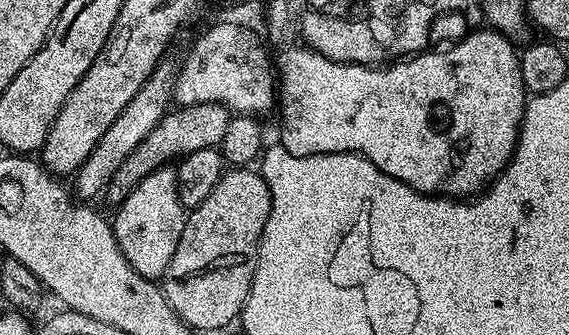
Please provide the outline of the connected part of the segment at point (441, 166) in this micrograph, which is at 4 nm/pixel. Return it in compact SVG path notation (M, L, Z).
M485 29L486 31L474 31L466 35L455 47L447 51L433 51L427 49L419 54L403 57L397 61L391 61L385 65L367 65L364 63L341 63L324 57L319 51L313 51L311 47L297 45L290 47L276 55L276 83L280 90L276 95L276 111L282 114L282 139L280 146L288 149L296 157L308 157L309 155L323 155L324 153L344 153L353 151L365 155L376 169L404 181L412 189L416 189L422 195L436 195L439 197L474 197L486 190L503 169L510 163L514 156L514 150L518 144L518 130L522 127L522 114L526 112L526 100L528 92L518 64L520 55L507 36L499 31Z

